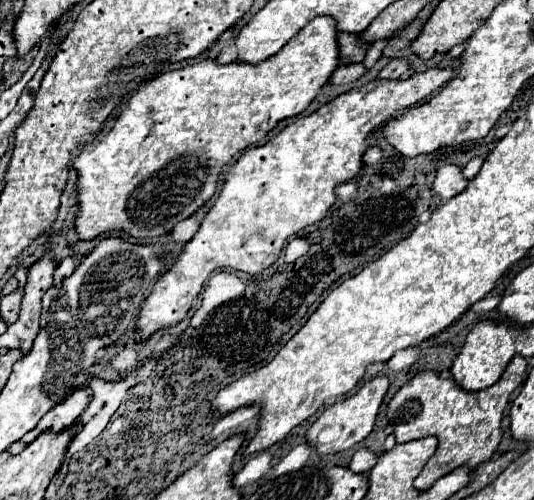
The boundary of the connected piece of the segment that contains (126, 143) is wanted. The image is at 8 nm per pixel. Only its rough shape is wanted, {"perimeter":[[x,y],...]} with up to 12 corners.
{"perimeter":[[335,18],[141,86],[75,158],[79,238],[171,232],[337,66]]}

